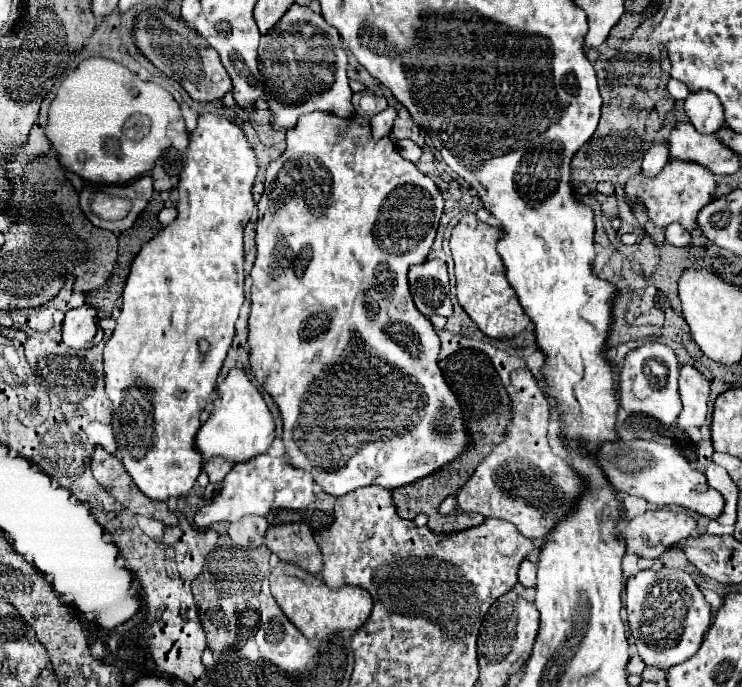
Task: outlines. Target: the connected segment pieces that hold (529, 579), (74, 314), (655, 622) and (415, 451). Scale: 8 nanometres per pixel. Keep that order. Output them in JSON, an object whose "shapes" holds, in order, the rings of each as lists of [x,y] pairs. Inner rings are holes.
{"shapes":[[[[524,560],[520,564],[520,570],[518,570],[518,580],[522,586],[534,588],[536,586],[536,564],[530,560]]],[[[84,304],[76,310],[68,310],[62,324],[62,340],[74,350],[92,348],[102,340],[102,328],[96,308]]],[[[652,568],[640,570],[626,582],[626,610],[638,656],[646,666],[662,670],[694,656],[712,624],[710,604],[686,570],[684,574],[676,574],[676,570],[672,570],[672,574],[658,574]]],[[[312,112],[298,118],[298,124],[286,132],[286,152],[270,164],[266,170],[266,188],[258,202],[260,218],[256,222],[256,246],[258,256],[254,268],[250,272],[254,284],[250,292],[252,310],[250,310],[250,330],[248,330],[248,344],[250,344],[250,362],[256,380],[264,386],[264,390],[274,398],[280,408],[284,420],[284,446],[286,456],[292,466],[312,472],[314,482],[322,486],[324,492],[330,496],[344,496],[356,488],[378,484],[386,490],[394,490],[406,486],[414,480],[420,480],[436,470],[442,464],[456,460],[462,454],[464,446],[468,444],[468,436],[462,424],[462,410],[442,378],[438,368],[438,352],[440,340],[426,316],[418,312],[412,302],[408,290],[408,268],[412,264],[422,264],[430,252],[434,242],[434,234],[442,214],[442,194],[436,188],[434,180],[422,174],[412,162],[404,160],[398,154],[396,144],[390,136],[382,140],[372,140],[370,136],[370,120],[362,116],[352,116],[350,120],[342,120],[338,116],[330,116],[328,112]],[[324,376],[324,382],[314,382],[316,378]]]]}

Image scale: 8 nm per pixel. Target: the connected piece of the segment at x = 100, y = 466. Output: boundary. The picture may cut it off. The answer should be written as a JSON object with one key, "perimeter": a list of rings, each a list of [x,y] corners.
{"perimeter":[[[102,446],[94,448],[92,474],[100,484],[104,484],[106,492],[110,496],[114,496],[132,514],[156,518],[158,522],[162,522],[166,526],[178,524],[178,518],[174,516],[174,512],[168,510],[166,502],[150,500],[150,498],[142,496],[142,492],[138,492],[138,488],[134,488],[134,482],[130,480],[130,474],[126,472],[126,468],[122,468],[122,462],[114,454],[106,452]]]}

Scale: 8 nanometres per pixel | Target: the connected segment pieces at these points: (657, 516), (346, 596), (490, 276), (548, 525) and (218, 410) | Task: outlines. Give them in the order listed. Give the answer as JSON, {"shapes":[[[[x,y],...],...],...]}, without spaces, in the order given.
{"shapes":[[[[658,508],[628,520],[620,536],[626,538],[626,552],[634,552],[644,558],[656,558],[674,548],[674,544],[690,538],[694,530],[696,520],[686,512]]],[[[278,562],[270,574],[270,590],[288,620],[308,640],[324,640],[326,636],[340,630],[358,630],[372,612],[372,600],[364,588],[342,586],[332,590],[324,584],[322,578],[302,570],[292,562]]],[[[464,214],[462,220],[452,228],[450,250],[456,264],[456,298],[460,306],[486,336],[504,340],[522,332],[530,320],[506,280],[504,264],[496,254],[498,238],[498,228],[480,222],[474,214]]],[[[518,368],[510,374],[510,380],[512,380],[512,388],[516,388],[516,392],[510,394],[510,402],[512,402],[510,428],[506,430],[504,440],[496,444],[494,452],[490,452],[490,456],[486,456],[486,460],[478,464],[478,468],[474,470],[474,476],[470,476],[470,480],[460,488],[456,500],[462,512],[478,512],[484,518],[508,520],[518,528],[522,536],[534,540],[534,538],[544,538],[554,528],[554,524],[572,510],[576,496],[582,492],[582,480],[570,468],[570,464],[560,456],[556,456],[548,446],[546,432],[548,432],[550,404],[542,394],[542,390],[538,388],[538,382],[532,376],[532,372],[526,368]]],[[[232,368],[224,382],[216,388],[216,400],[212,404],[208,422],[200,428],[196,436],[198,450],[206,460],[212,456],[224,456],[230,462],[246,462],[258,454],[264,454],[274,440],[274,418],[266,406],[260,390],[250,382],[244,368]]]]}

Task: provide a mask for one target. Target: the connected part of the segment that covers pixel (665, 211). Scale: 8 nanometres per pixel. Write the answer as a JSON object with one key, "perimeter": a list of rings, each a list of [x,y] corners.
{"perimeter":[[[668,160],[664,170],[654,178],[648,178],[642,172],[630,176],[624,184],[624,198],[630,208],[642,204],[648,212],[648,222],[658,228],[666,228],[672,222],[680,222],[684,230],[694,232],[698,230],[698,212],[712,202],[716,186],[718,184],[714,180],[714,174],[708,168],[684,160]]]}

